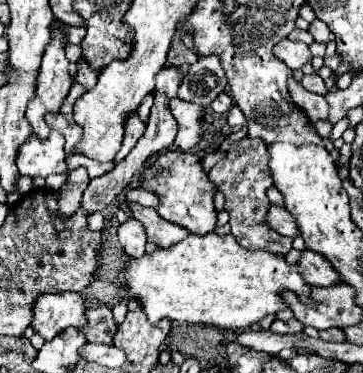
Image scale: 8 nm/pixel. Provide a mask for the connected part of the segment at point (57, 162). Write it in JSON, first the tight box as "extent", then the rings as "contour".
{"extent":[17,130,65,178],"contour":[[[57,130],[41,140],[37,134],[31,134],[17,152],[17,168],[21,176],[41,176],[47,178],[49,174],[65,174],[65,150],[63,150],[63,136]]]}

